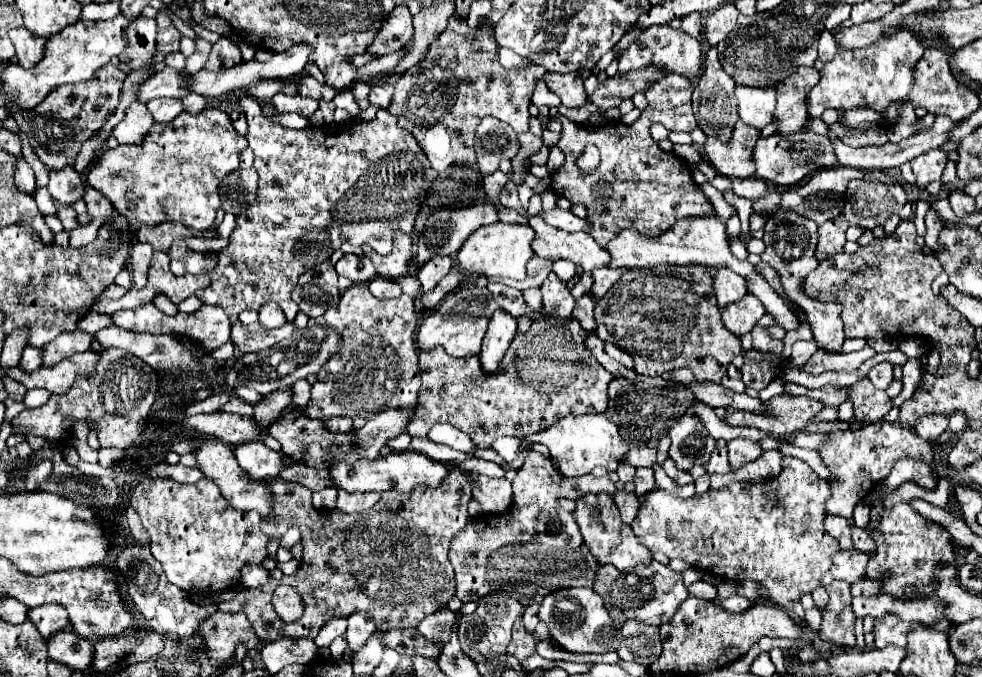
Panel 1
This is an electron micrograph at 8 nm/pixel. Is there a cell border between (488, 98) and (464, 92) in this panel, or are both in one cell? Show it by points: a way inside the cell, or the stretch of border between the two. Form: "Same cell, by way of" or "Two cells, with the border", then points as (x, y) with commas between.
Same cell, by way of (476, 94)

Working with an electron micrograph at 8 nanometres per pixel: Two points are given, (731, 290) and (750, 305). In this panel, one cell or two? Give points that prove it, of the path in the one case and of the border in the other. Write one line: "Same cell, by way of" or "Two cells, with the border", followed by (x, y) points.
Two cells, with the border (719, 309), (725, 308), (728, 304), (739, 302), (748, 293)

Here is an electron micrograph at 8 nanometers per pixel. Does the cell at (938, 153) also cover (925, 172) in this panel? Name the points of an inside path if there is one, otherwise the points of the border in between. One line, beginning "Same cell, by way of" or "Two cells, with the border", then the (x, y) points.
Same cell, by way of (930, 163)

